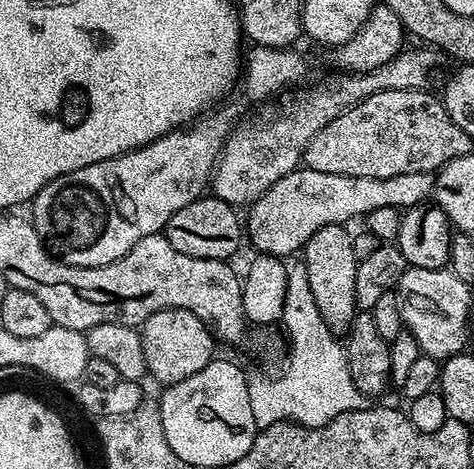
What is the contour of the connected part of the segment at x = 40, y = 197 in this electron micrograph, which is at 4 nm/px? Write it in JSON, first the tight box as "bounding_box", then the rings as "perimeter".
{"bounding_box":[28,108,236,268],"perimeter":[[[221,108],[207,111],[193,121],[192,126],[172,131],[158,140],[151,140],[143,148],[134,148],[123,156],[113,156],[92,166],[72,170],[43,186],[29,205],[31,208],[28,216],[50,255],[58,257],[63,264],[77,268],[95,268],[116,262],[121,256],[128,254],[128,250],[132,250],[136,242],[159,235],[165,229],[168,218],[176,214],[176,210],[184,210],[188,202],[197,200],[207,191],[222,144],[236,125],[236,117],[228,109]]]}

